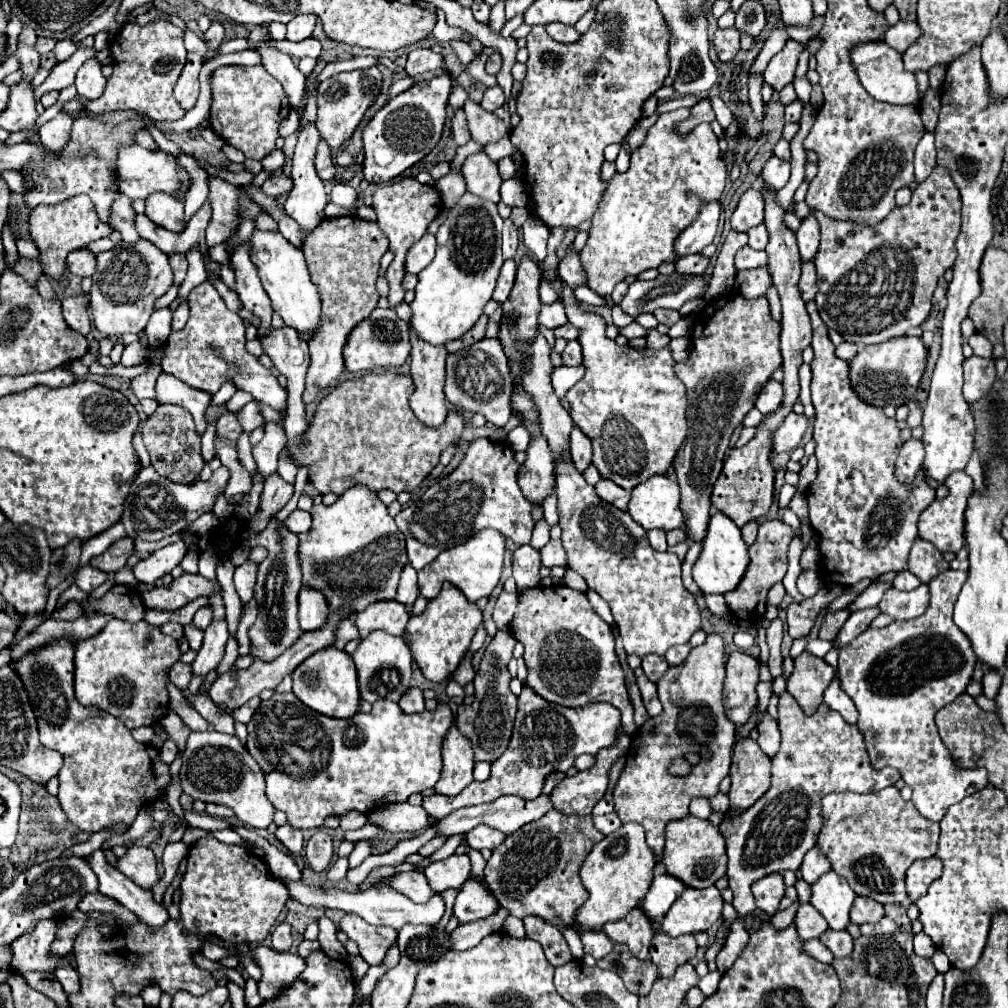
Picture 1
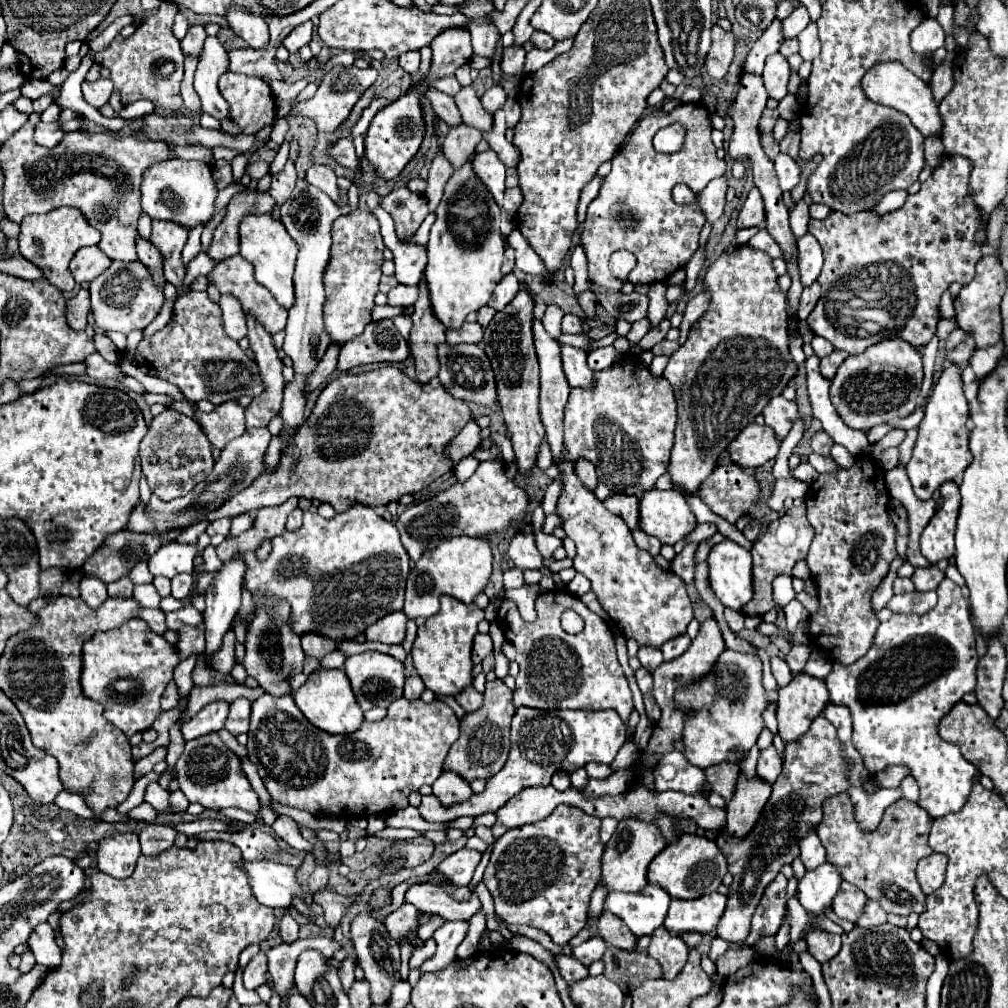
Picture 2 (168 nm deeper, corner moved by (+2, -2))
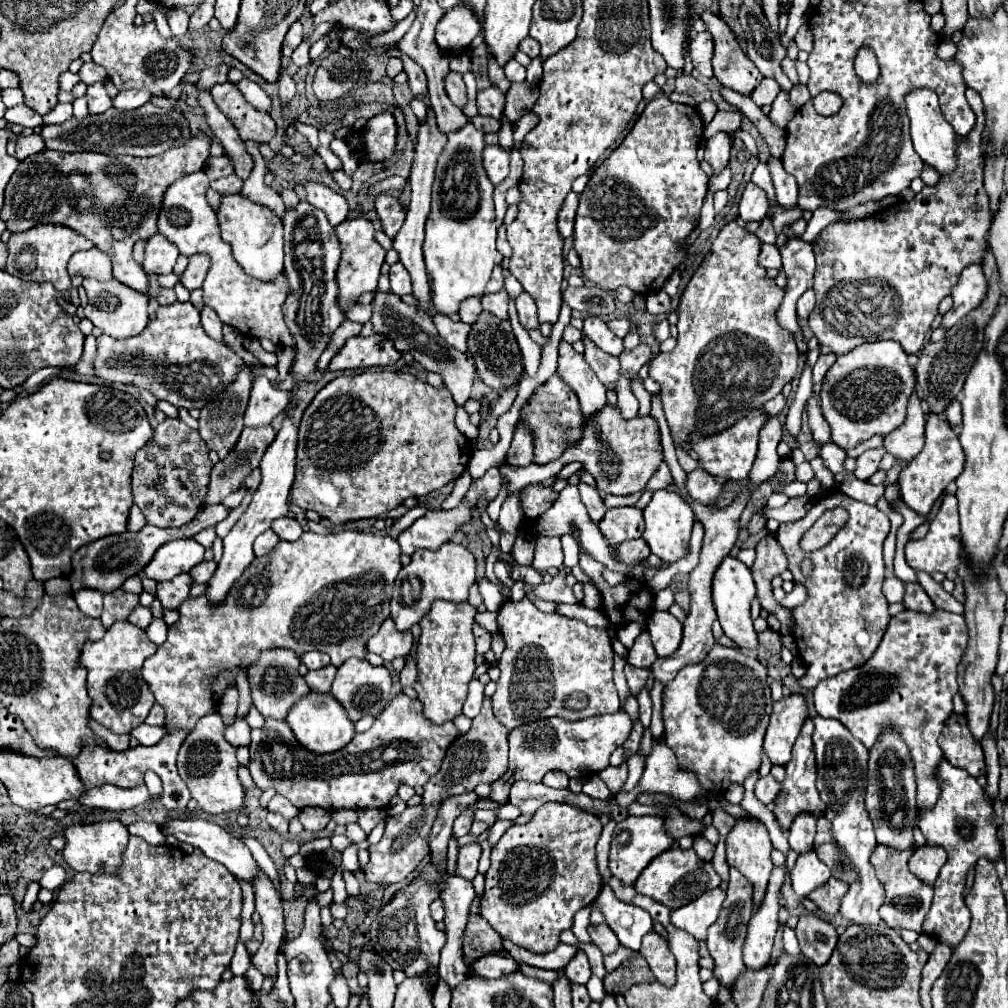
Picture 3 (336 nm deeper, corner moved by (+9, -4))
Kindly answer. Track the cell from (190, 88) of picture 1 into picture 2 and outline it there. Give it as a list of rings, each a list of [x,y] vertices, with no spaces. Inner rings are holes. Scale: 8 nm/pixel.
[[[199,22],[199,24],[193,24],[189,26],[185,38],[181,40],[181,48],[185,54],[201,54],[201,48],[203,48],[203,40],[207,38],[205,34],[205,22]]]

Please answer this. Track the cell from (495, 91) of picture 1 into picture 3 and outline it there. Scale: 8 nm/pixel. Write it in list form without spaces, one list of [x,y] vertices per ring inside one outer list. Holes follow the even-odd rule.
[[[496,86],[480,90],[478,96],[476,96],[476,104],[478,104],[480,114],[500,118],[502,110],[504,110],[504,92]]]

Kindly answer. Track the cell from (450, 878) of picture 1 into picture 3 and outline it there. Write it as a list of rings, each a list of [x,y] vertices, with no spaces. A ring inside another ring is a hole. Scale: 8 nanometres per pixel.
[[[476,842],[474,844],[466,844],[466,846],[460,846],[458,860],[456,860],[456,876],[472,882],[474,876],[476,876],[480,854],[482,854],[482,850],[480,850],[480,846]]]

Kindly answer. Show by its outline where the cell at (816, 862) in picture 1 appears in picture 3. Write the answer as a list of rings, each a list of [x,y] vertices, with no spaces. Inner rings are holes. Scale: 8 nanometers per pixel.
[[[812,814],[796,816],[796,820],[792,822],[792,828],[788,830],[790,848],[798,854],[806,854],[812,850],[814,836],[816,836],[816,816]]]

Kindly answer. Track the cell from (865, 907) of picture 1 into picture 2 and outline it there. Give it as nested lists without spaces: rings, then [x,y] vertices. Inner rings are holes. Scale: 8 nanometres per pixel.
[[[843,880],[843,886],[839,888],[839,894],[835,894],[835,902],[831,902],[833,912],[843,918],[855,922],[867,902],[867,896],[853,884]]]

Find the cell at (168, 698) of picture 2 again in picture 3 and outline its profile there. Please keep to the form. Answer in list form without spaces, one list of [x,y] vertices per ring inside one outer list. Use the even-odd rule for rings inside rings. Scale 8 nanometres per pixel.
[[[154,704],[152,710],[150,710],[150,714],[148,714],[148,718],[146,718],[146,724],[164,726],[164,722],[166,722],[166,712],[164,712],[164,708],[162,708],[160,704]]]

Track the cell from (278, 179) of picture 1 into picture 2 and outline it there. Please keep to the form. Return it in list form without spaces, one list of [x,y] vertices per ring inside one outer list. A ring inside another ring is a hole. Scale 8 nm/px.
[[[287,160],[285,168],[273,176],[269,194],[271,194],[279,204],[283,204],[283,202],[291,196],[291,192],[293,192],[293,188],[295,188],[295,182],[297,182],[297,172],[295,172],[295,166],[293,166],[293,160]]]

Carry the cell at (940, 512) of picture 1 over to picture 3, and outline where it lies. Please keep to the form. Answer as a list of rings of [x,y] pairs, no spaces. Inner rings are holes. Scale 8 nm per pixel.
[[[946,494],[942,498],[940,510],[936,518],[930,522],[930,530],[922,540],[908,540],[906,544],[906,562],[914,570],[924,570],[924,572],[948,572],[956,570],[960,566],[960,526],[958,526],[958,516],[956,516],[956,496]]]

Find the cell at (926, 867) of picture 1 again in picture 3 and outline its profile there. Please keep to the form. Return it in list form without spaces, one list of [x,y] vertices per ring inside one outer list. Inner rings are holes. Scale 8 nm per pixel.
[[[920,846],[914,856],[910,858],[908,862],[908,868],[910,872],[922,880],[924,884],[932,886],[938,878],[938,872],[940,868],[946,864],[946,852],[942,848],[926,848],[926,846]]]

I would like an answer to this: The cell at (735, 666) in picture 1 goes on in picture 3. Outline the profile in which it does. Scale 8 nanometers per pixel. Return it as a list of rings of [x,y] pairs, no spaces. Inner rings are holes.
[[[716,644],[700,664],[682,668],[676,678],[666,684],[662,692],[662,704],[666,746],[674,750],[680,768],[696,772],[700,784],[706,790],[714,794],[724,794],[726,782],[742,784],[752,770],[758,770],[764,732],[772,712],[772,698],[770,686],[766,682],[766,668],[756,658],[746,656],[738,648],[726,648]]]

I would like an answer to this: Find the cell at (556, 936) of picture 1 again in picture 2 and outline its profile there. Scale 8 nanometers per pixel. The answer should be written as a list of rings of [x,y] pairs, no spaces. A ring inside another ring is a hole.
[[[557,954],[557,956],[555,956],[555,962],[557,962],[559,972],[561,972],[561,976],[565,978],[567,984],[571,984],[571,982],[579,982],[579,980],[583,980],[583,978],[589,976],[589,970],[587,970],[579,960],[575,960],[573,956]]]

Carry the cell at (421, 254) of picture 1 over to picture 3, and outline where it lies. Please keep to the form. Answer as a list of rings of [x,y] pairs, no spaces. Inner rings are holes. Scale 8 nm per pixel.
[[[400,262],[390,266],[390,286],[392,286],[392,292],[396,292],[398,296],[404,296],[404,294],[412,292],[410,276],[408,276],[406,268]]]

